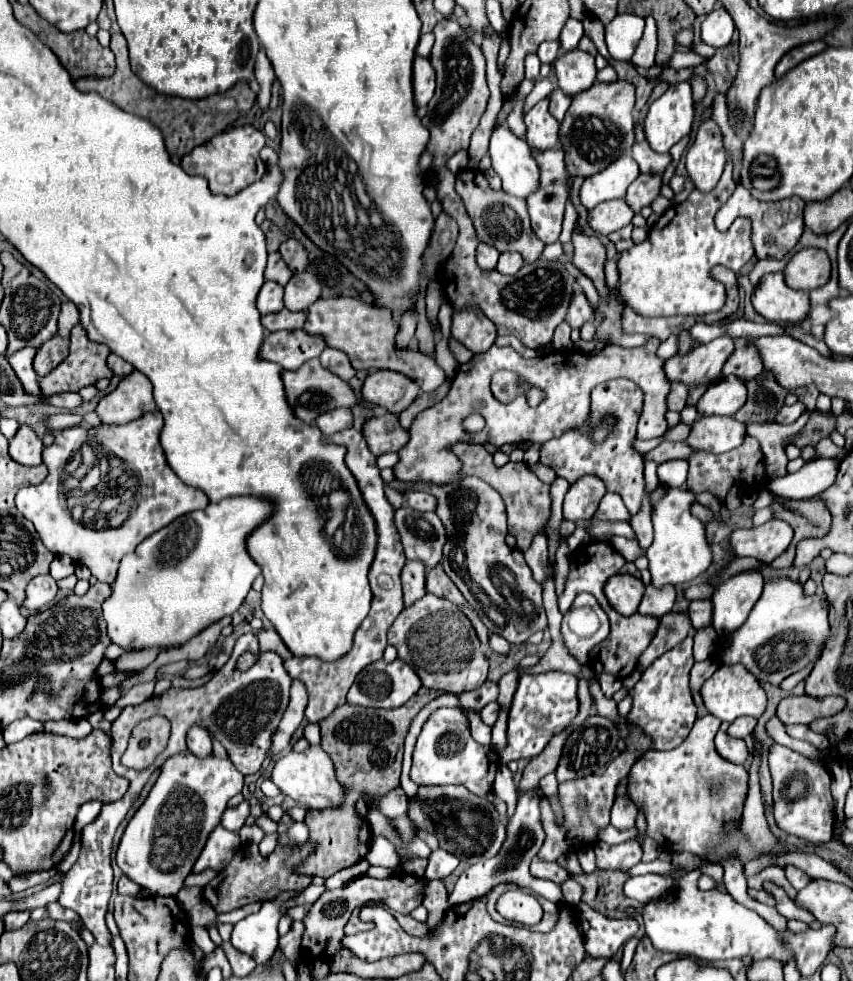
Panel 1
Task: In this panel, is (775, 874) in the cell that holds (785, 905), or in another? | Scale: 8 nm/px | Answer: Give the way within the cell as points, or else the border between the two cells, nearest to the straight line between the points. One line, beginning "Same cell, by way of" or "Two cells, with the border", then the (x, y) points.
Two cells, with the border (761, 888), (761, 885), (764, 884), (765, 881), (772, 881), (773, 883), (775, 883), (775, 885), (781, 886), (792, 897)

